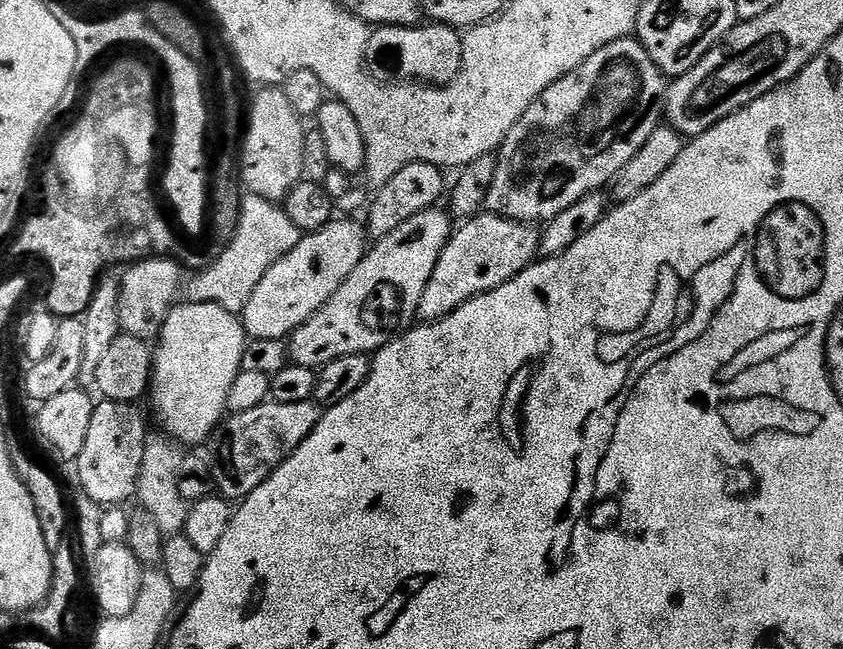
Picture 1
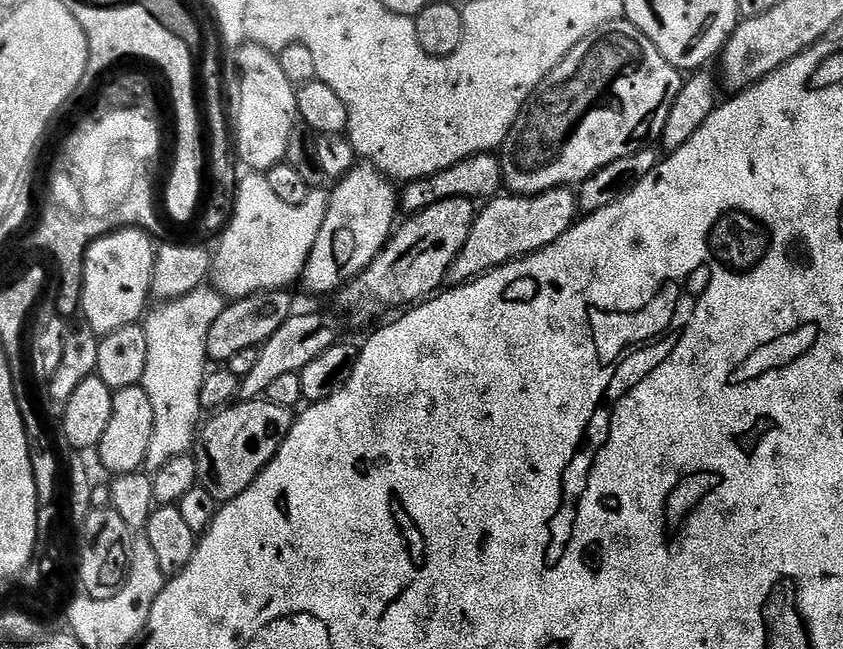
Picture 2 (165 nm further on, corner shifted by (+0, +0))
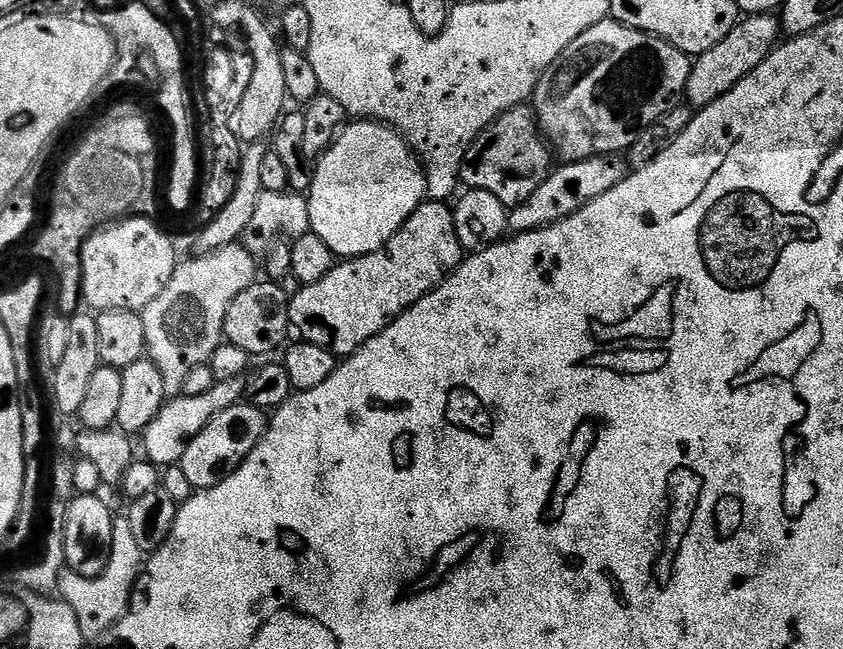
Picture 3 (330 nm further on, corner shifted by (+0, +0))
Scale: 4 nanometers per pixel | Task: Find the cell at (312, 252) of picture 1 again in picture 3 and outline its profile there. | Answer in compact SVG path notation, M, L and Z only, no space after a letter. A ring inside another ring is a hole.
M357 119L345 127L344 131L336 137L336 141L330 146L330 150L326 150L315 165L312 174L312 189L306 193L309 206L309 222L311 224L310 232L317 235L318 238L322 238L322 241L326 242L326 246L337 257L351 258L354 256L365 256L374 250L378 250L386 242L390 242L390 238L394 238L394 234L404 225L406 218L410 218L410 214L414 214L414 210L418 210L418 206L425 203L427 194L428 183L424 177L424 166L421 164L419 156L408 145L408 141L396 129L388 127L387 124L381 124L374 120Z

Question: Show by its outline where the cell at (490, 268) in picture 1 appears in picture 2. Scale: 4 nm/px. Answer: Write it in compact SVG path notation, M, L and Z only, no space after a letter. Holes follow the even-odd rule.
M571 187L555 188L546 190L537 196L517 196L515 194L497 194L487 201L477 211L476 220L470 230L470 238L466 238L466 244L462 250L458 250L458 256L448 270L447 283L455 286L457 284L467 284L470 280L477 280L479 276L484 276L494 269L510 263L512 260L519 260L522 256L529 256L546 246L550 242L558 242L562 234L571 228L578 219L578 196Z

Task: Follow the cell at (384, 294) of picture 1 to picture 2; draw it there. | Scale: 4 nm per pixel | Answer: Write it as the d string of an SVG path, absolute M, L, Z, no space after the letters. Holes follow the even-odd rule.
M304 312L293 314L278 330L274 330L266 343L259 345L258 363L254 365L254 370L246 374L240 381L239 399L258 400L267 393L270 382L274 378L279 378L281 374L291 372L301 372L306 366L306 362L314 362L318 354L326 351L330 345L337 343L341 339L340 324L332 316L323 316L320 312Z

